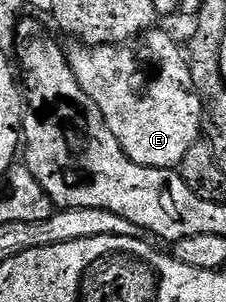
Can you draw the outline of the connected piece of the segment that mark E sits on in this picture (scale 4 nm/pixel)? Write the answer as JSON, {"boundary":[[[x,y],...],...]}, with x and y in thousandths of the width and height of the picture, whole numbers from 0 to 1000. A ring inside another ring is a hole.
{"boundary":[[[673,99],[646,109],[650,199],[668,215],[646,225],[615,202],[593,156],[522,146],[372,146],[319,142],[319,159],[292,162],[296,202],[341,258],[358,272],[358,298],[429,338],[429,364],[465,391],[482,430],[500,430],[500,457],[535,470],[535,497],[588,536],[646,556],[788,560],[796,536],[836,510],[854,483],[903,447],[907,387],[898,381],[898,321],[863,288],[863,262],[845,255],[845,219],[832,189],[792,162],[792,146],[739,106]]]}

